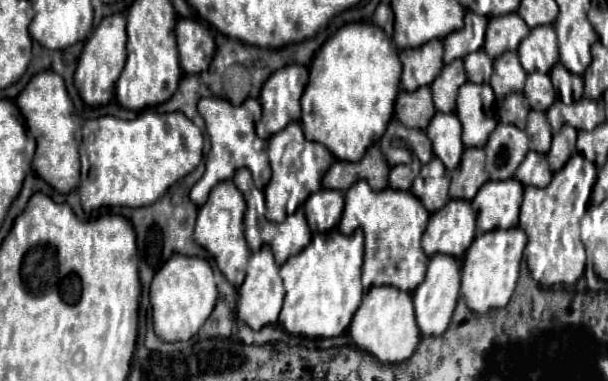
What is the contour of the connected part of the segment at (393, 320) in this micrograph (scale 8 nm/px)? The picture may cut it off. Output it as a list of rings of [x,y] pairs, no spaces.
[[[390,286],[370,288],[370,292],[364,296],[360,308],[354,314],[348,332],[360,350],[376,356],[380,362],[394,364],[408,360],[420,342],[420,330],[414,320],[412,296]]]

